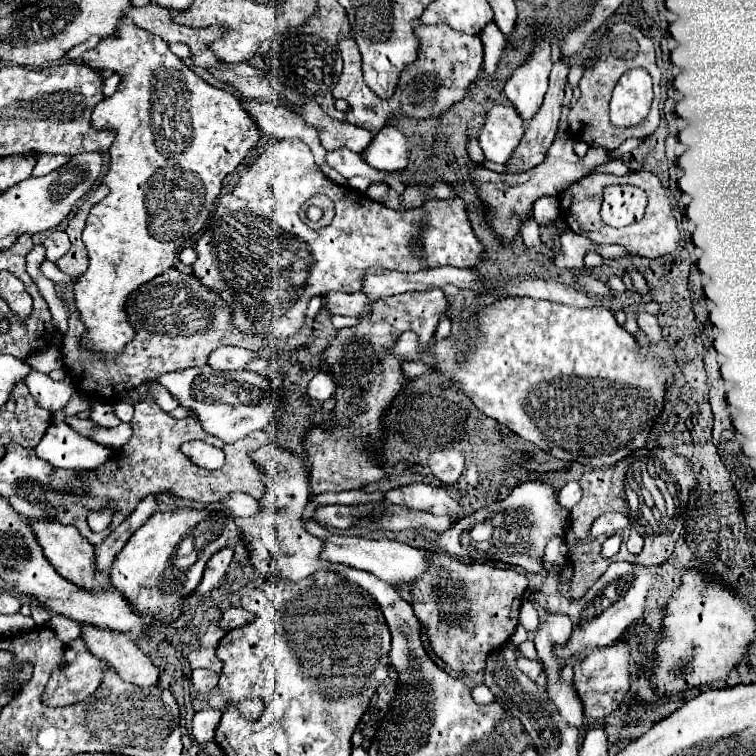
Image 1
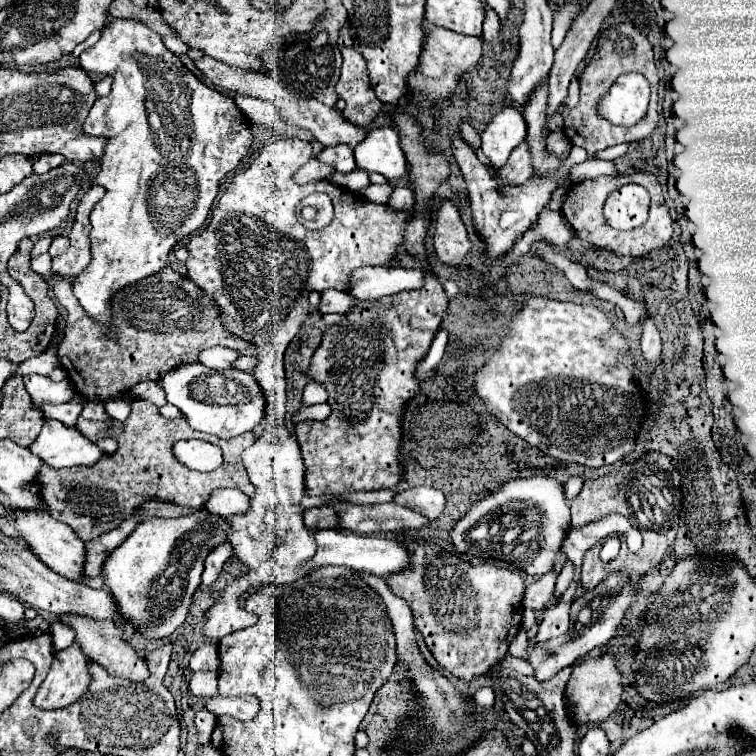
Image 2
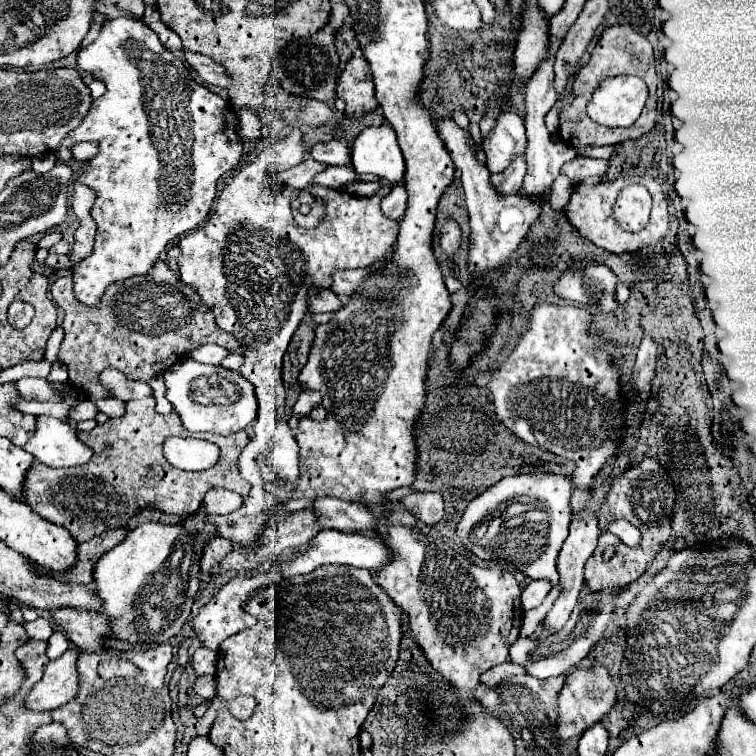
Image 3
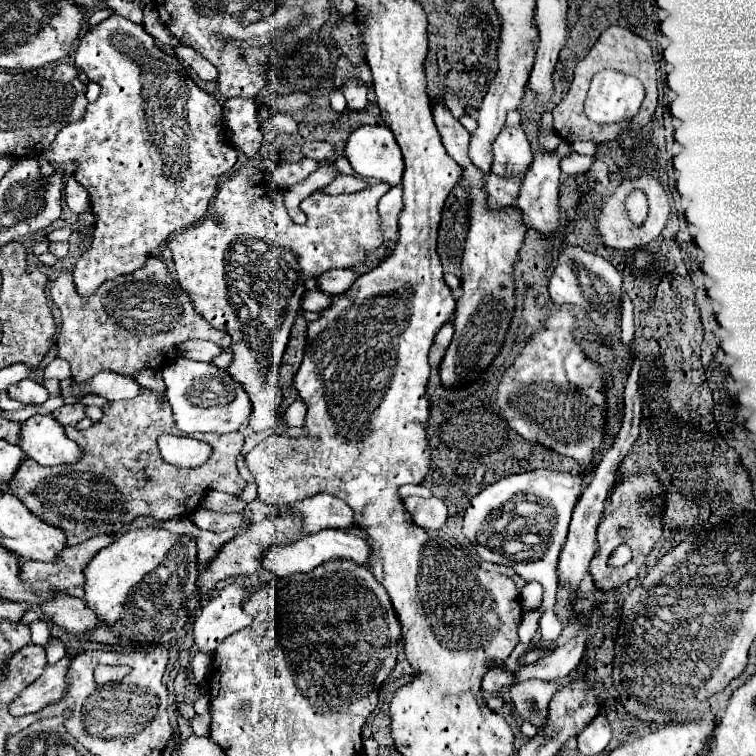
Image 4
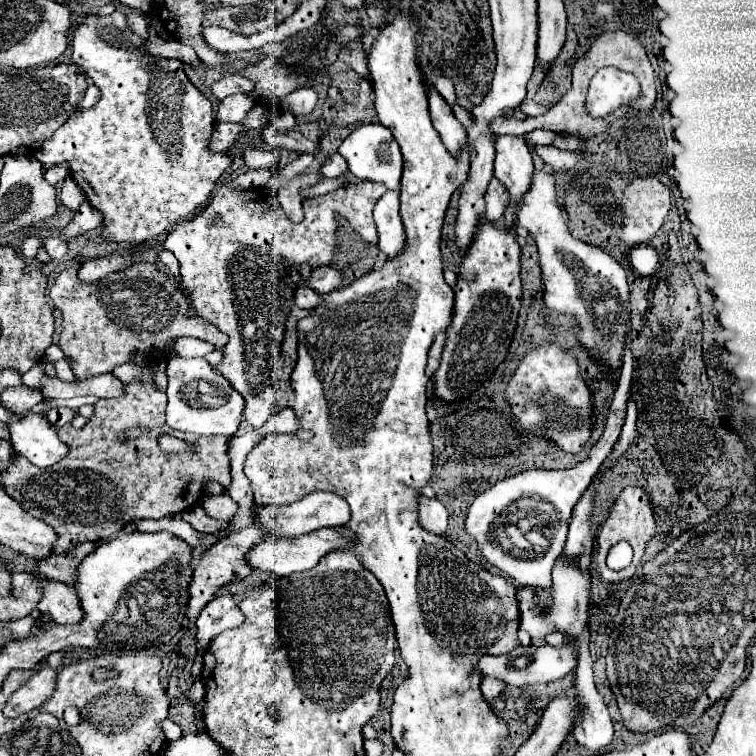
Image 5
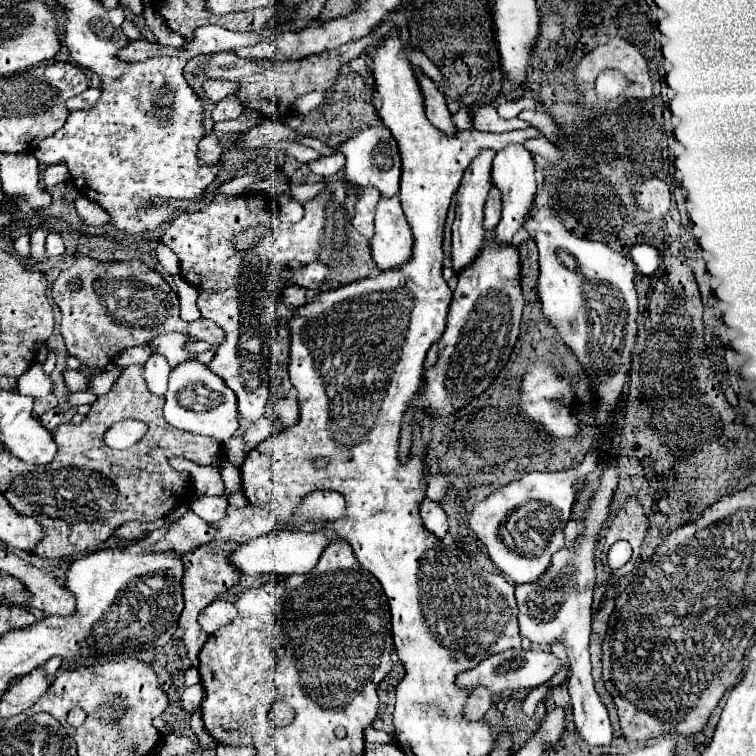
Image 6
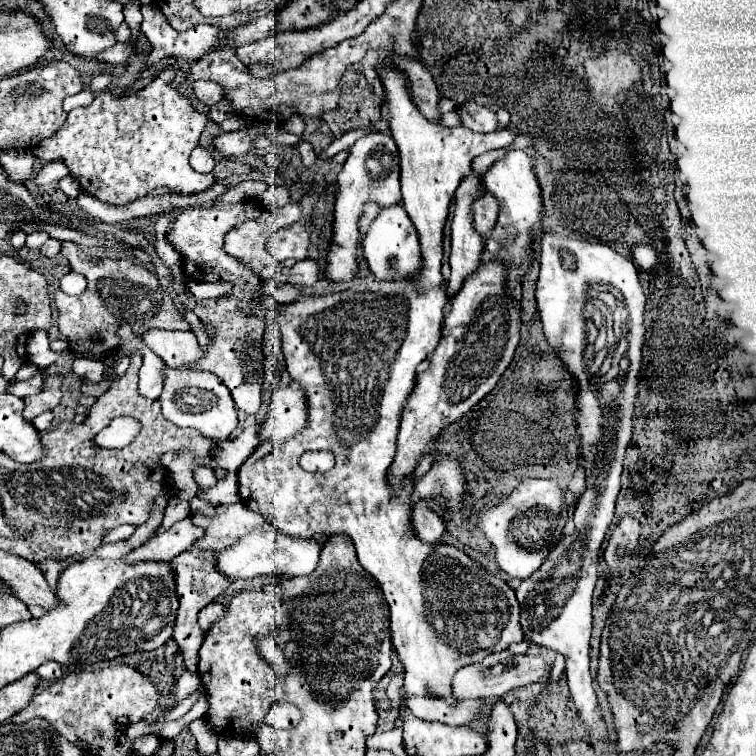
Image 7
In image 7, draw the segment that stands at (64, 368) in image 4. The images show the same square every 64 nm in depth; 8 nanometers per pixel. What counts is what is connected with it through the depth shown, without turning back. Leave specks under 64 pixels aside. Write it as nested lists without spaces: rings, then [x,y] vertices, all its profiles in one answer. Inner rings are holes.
[[[82,380],[82,392],[88,394],[88,396],[96,396],[96,398],[98,398],[102,392],[106,392],[106,388],[108,388],[106,380],[102,380],[102,382],[98,382],[98,384],[88,382],[88,380]]]

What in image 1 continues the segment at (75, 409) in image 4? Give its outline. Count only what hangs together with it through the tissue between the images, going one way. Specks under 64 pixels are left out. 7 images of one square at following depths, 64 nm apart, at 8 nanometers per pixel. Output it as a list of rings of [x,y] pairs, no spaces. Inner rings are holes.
[[[94,402],[94,404],[92,404],[92,414],[90,414],[90,418],[92,418],[98,426],[106,426],[106,428],[112,428],[112,426],[118,426],[118,424],[120,424],[118,416],[114,414],[112,404],[108,404],[108,402]]]

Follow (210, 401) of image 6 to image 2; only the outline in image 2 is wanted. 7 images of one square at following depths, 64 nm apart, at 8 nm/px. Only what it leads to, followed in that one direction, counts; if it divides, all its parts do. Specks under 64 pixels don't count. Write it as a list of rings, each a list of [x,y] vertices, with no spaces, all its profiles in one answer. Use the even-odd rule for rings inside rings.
[[[182,364],[162,378],[166,398],[182,410],[194,430],[216,434],[224,440],[236,438],[260,426],[266,414],[266,400],[256,378],[242,370],[212,370],[204,364]]]

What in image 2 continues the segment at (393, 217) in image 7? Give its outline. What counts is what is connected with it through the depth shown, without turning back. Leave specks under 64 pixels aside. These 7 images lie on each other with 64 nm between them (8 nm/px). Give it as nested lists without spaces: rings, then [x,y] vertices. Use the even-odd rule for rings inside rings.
[[[398,186],[398,188],[394,190],[394,194],[390,196],[388,208],[392,208],[392,210],[408,210],[408,212],[410,212],[410,210],[414,208],[414,204],[416,204],[414,192],[410,192],[410,188]]]

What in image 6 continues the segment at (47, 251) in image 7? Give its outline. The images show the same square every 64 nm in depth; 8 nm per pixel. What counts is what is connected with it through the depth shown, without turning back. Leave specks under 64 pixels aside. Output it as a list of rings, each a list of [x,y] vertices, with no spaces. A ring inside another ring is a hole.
[[[50,232],[48,234],[48,240],[46,240],[46,256],[48,258],[54,258],[54,256],[62,256],[64,254],[64,242],[62,242],[62,238],[58,236],[58,234],[54,234],[54,232]]]

